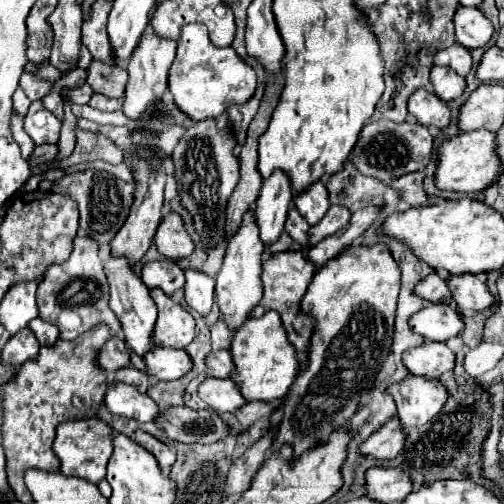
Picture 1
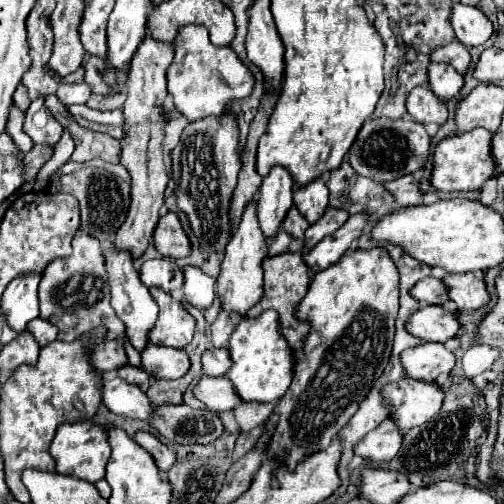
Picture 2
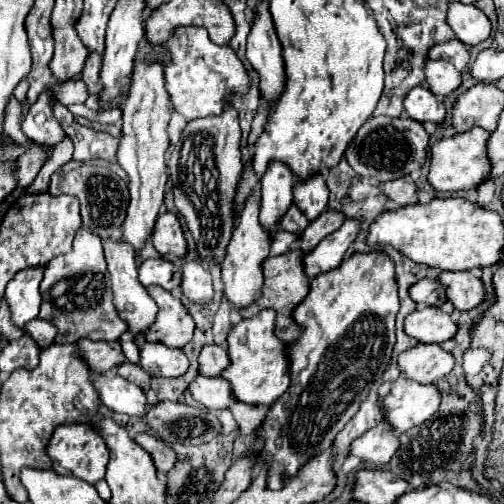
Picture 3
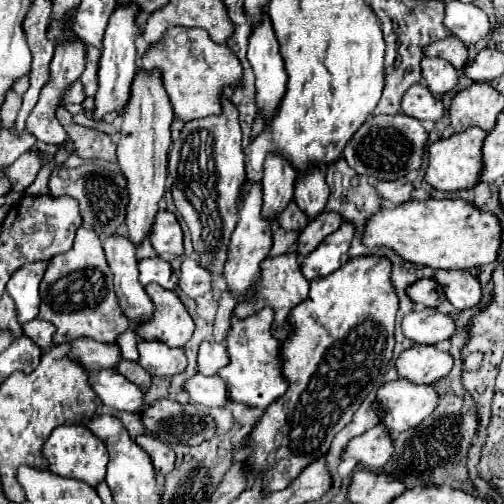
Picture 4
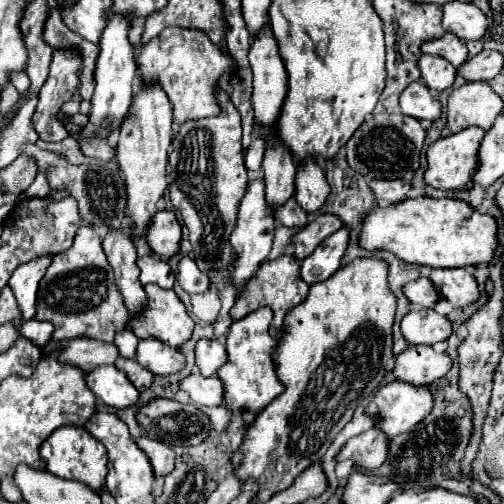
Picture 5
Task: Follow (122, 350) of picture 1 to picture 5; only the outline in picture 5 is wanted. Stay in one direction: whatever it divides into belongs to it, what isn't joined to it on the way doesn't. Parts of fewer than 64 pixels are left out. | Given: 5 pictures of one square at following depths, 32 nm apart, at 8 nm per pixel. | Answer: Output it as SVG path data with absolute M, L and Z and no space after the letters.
M74 338L60 344L66 346L60 360L78 366L84 372L90 372L92 368L98 368L102 364L114 364L114 360L120 356L114 344L98 342L92 338Z

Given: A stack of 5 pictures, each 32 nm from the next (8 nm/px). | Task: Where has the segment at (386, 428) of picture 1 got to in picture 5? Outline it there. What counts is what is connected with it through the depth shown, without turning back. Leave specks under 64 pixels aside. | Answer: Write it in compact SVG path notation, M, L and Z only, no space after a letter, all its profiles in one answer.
M370 428L368 432L354 436L344 444L344 448L338 454L338 462L352 458L356 466L376 470L388 458L388 444L390 440L384 436L384 432L376 432L374 428Z

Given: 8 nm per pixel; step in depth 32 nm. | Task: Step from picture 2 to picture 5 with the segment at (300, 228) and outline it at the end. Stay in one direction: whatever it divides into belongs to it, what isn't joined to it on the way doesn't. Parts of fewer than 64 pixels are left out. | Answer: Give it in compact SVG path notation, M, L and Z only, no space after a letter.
M290 198L284 206L276 208L274 218L278 220L278 224L288 228L304 228L308 224L308 214L296 204L294 198Z

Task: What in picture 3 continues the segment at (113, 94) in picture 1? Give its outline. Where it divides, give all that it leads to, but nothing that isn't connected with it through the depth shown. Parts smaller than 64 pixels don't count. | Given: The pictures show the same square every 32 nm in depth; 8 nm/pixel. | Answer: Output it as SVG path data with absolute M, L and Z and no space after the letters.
M92 52L88 58L86 58L86 66L84 66L84 82L90 90L90 94L100 94L100 60L102 56Z

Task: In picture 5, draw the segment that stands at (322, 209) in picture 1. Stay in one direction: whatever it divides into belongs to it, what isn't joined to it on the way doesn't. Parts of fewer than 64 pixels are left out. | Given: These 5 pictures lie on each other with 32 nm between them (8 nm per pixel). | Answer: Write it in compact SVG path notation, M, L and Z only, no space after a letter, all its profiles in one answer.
M306 160L302 168L296 172L296 202L308 212L314 214L324 206L324 200L328 198L330 186L326 182L324 170L314 162Z

